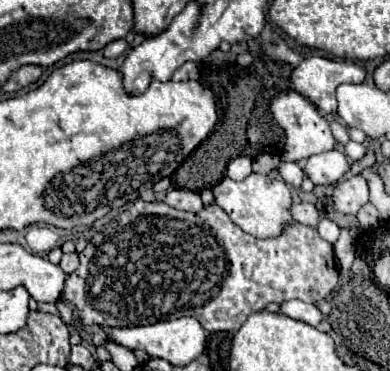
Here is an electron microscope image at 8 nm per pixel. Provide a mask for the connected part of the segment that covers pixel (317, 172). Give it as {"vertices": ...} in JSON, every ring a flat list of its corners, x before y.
{"vertices":[[332,148,308,158,304,172,314,184,336,184,348,172,348,156,340,148]]}

